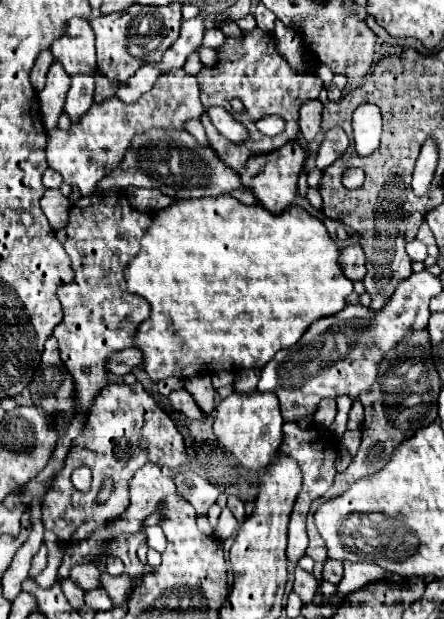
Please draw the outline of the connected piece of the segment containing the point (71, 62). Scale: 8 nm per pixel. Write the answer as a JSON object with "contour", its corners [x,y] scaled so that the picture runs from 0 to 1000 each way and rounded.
{"contour":[[[176,26],[162,27],[144,55],[117,68],[113,84],[144,107],[153,123],[212,120],[212,52],[200,36]]]}

